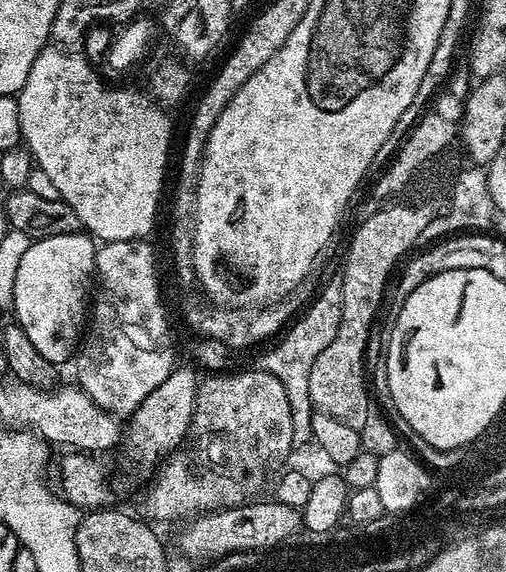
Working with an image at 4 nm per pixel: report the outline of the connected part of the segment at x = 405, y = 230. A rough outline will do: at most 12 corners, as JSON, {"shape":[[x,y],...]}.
{"shape":[[420,206],[365,217],[348,242],[342,329],[309,403],[357,430],[366,343],[390,271],[422,240]]}

